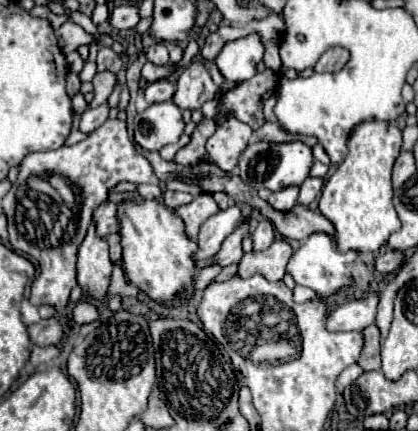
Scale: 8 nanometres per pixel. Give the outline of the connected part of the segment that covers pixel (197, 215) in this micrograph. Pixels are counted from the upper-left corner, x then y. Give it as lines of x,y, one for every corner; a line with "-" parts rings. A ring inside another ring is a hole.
201,192
193,202
189,202
189,204
185,204
185,206
179,206
177,210
175,210
175,214
179,216
179,218
183,218
183,222
185,222
185,232
187,232
187,236
189,238
197,238
197,232
199,232
199,228
201,228
201,224
209,218
209,216
213,216
213,214
217,214
219,212
219,206
217,206
217,202
213,200
213,194
207,194
207,192

